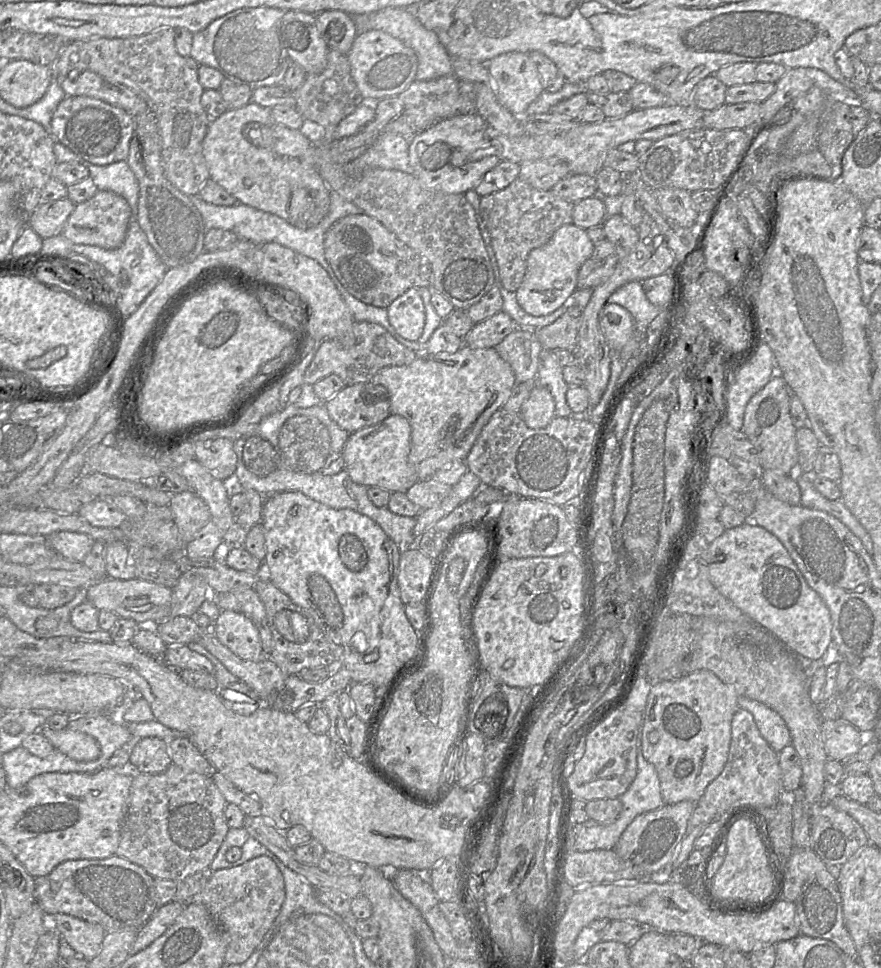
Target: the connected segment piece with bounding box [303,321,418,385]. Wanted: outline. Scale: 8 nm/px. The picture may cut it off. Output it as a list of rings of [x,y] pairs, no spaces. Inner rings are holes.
[[[355,321],[353,324],[355,344],[344,348],[338,341],[323,340],[306,369],[303,382],[314,385],[330,374],[338,375],[346,385],[366,383],[383,367],[403,366],[412,363],[418,356],[416,352],[399,343],[383,326],[367,321]]]

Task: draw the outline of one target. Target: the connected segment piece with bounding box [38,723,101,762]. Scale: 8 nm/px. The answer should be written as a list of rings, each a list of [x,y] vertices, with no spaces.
[[[47,723],[38,731],[50,741],[55,750],[73,760],[88,762],[100,756],[101,750],[98,742],[88,734],[73,731],[68,727],[62,730],[52,730]]]

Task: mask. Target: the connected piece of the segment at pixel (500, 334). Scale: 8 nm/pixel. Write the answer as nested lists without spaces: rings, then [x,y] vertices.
[[[504,311],[474,324],[473,328],[463,338],[464,344],[474,348],[494,348],[500,344],[514,329],[513,319]]]

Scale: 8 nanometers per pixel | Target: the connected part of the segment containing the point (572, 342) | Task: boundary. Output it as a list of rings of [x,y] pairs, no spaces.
[[[569,306],[568,310],[551,325],[535,330],[543,350],[576,351],[583,309]]]

